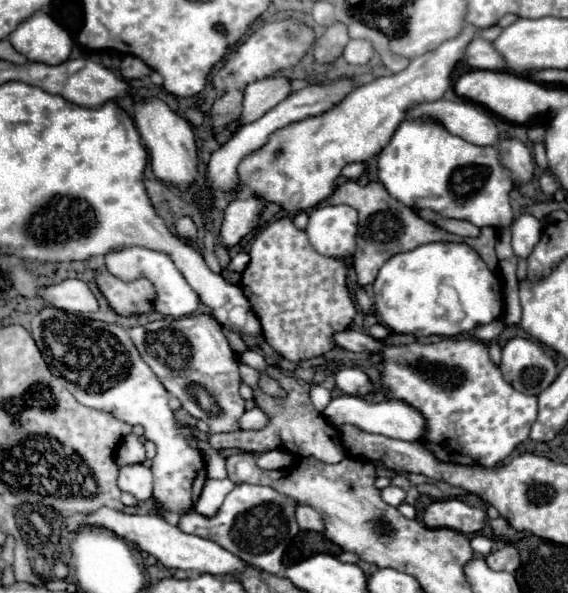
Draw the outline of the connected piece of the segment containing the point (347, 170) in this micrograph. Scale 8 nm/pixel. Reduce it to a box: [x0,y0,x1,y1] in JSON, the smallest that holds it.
[342,162,368,180]

